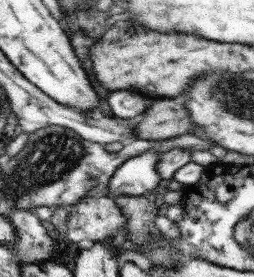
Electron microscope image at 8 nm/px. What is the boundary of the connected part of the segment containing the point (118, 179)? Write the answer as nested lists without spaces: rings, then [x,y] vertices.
[[[145,152],[120,164],[111,179],[107,197],[142,196],[155,190],[163,178],[157,172],[157,161],[163,152]]]

